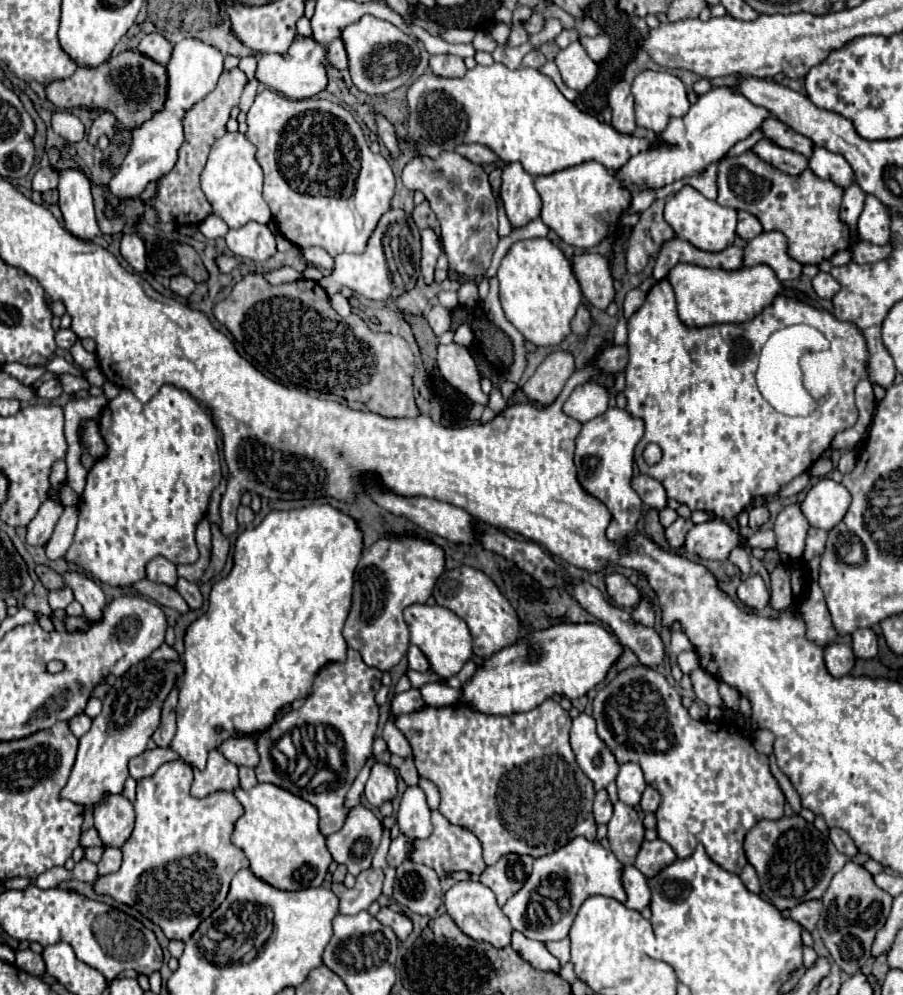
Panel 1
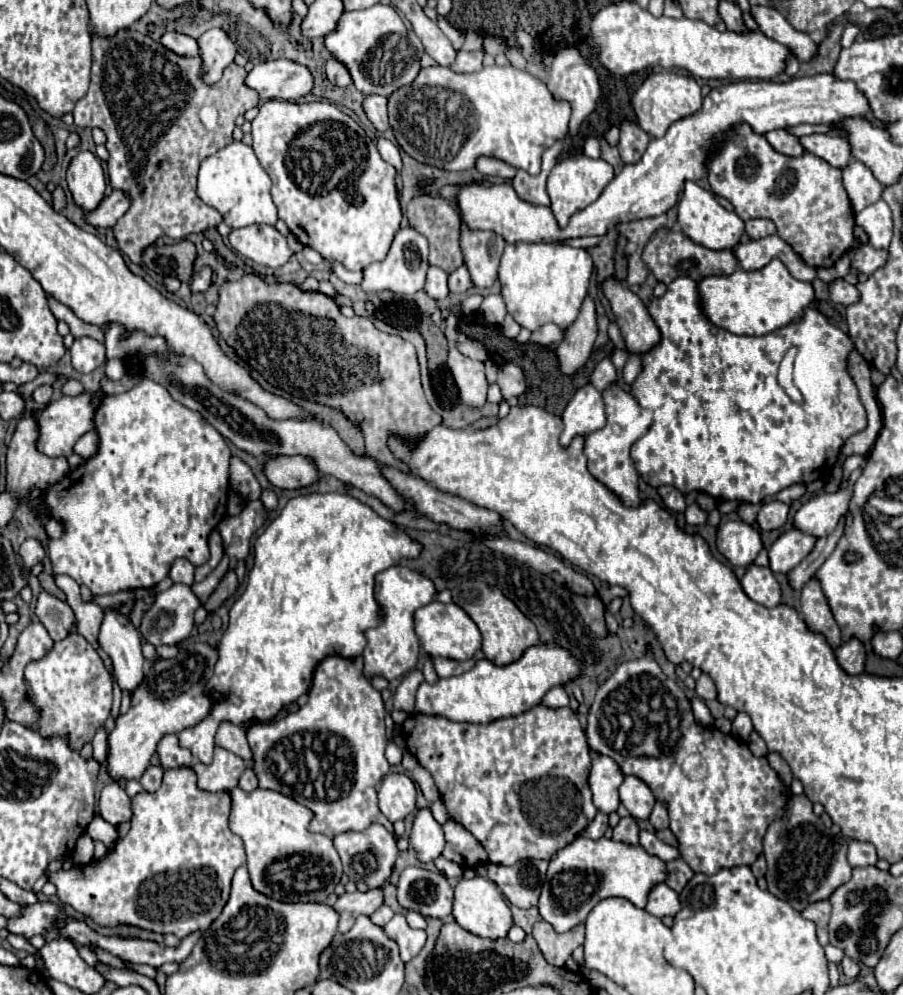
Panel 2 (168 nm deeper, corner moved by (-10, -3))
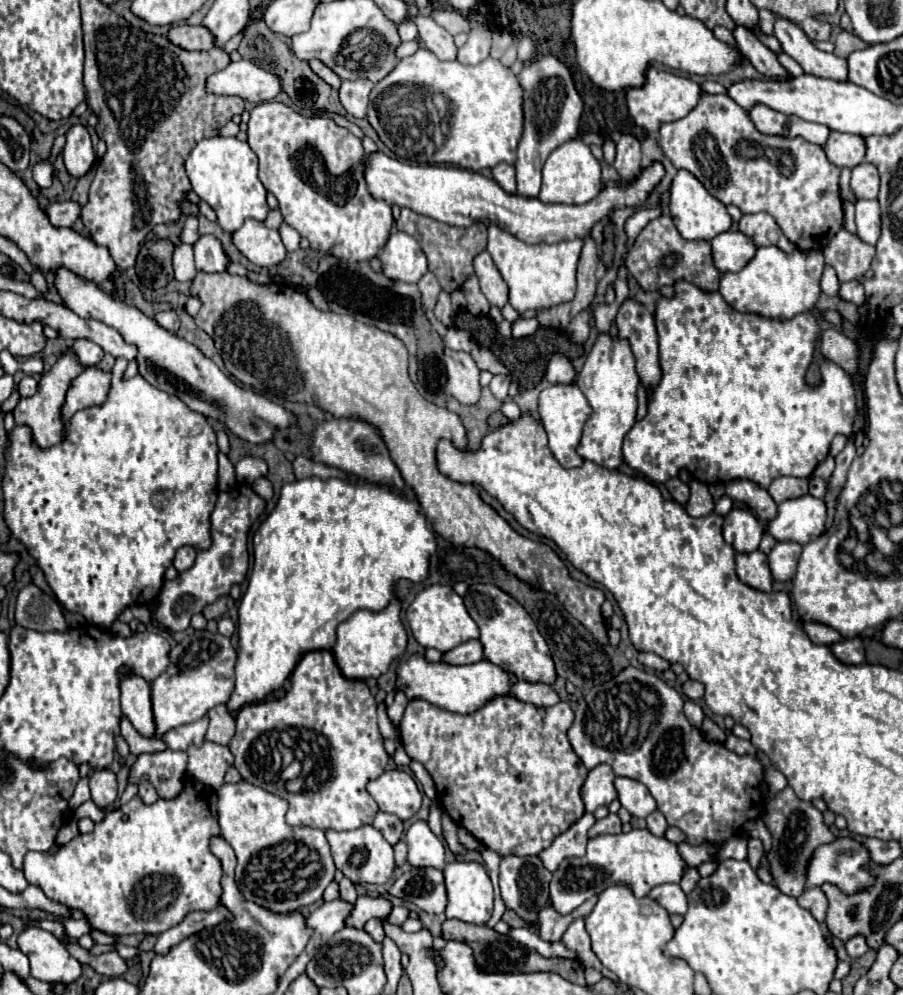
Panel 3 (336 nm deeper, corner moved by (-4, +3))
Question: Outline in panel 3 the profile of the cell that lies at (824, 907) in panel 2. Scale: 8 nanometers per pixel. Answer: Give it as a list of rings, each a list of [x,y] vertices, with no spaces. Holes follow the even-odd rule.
[[[820,888],[804,890],[802,896],[798,898],[798,904],[802,908],[806,908],[818,922],[824,922],[826,910],[828,910],[828,900],[826,900],[826,896],[824,896],[824,892]]]

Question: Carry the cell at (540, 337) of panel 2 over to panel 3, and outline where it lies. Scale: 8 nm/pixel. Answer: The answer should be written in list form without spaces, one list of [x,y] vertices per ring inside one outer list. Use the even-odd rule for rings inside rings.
[[[522,318],[512,324],[512,336],[514,338],[524,338],[530,336],[538,330],[538,320],[536,318]]]

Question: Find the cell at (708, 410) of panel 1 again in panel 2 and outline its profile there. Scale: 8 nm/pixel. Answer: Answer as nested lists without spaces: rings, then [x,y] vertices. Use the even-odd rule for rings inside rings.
[[[676,278],[672,284],[668,284],[668,290],[666,290],[664,296],[654,298],[650,302],[648,314],[652,316],[654,324],[658,326],[662,338],[648,352],[640,354],[642,372],[632,382],[632,396],[650,414],[650,420],[652,420],[652,428],[650,428],[648,436],[642,436],[632,446],[632,460],[634,460],[636,470],[640,472],[640,476],[650,486],[658,488],[662,484],[670,484],[670,486],[678,488],[682,494],[698,490],[698,492],[710,494],[714,500],[730,500],[730,502],[738,502],[738,504],[758,504],[766,496],[774,496],[774,494],[778,494],[780,490],[784,490],[784,488],[788,488],[792,484],[808,484],[808,482],[818,480],[818,478],[824,480],[832,472],[832,466],[836,464],[840,448],[846,442],[846,438],[850,438],[852,434],[858,434],[860,430],[866,428],[866,410],[864,410],[864,406],[860,402],[858,388],[854,386],[854,380],[850,378],[850,372],[848,372],[848,356],[850,356],[850,352],[856,346],[854,346],[854,342],[852,342],[852,338],[848,334],[844,334],[840,328],[830,324],[828,318],[822,316],[818,310],[808,306],[798,320],[794,320],[794,322],[786,324],[784,328],[780,328],[776,332],[770,332],[766,336],[736,336],[736,334],[732,334],[732,332],[728,332],[724,328],[718,328],[718,326],[710,324],[706,318],[700,316],[698,290],[696,290],[696,282],[692,278]],[[790,346],[798,346],[798,354],[796,354],[796,362],[794,364],[798,364],[798,390],[804,394],[804,406],[792,404],[792,400],[776,384],[778,364],[782,360],[782,354]]]

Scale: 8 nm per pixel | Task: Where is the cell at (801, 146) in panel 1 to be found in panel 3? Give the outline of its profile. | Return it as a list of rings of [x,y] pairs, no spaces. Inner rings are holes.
[[[830,132],[830,138],[824,146],[824,152],[832,164],[838,168],[854,168],[856,164],[864,162],[866,144],[862,136]]]

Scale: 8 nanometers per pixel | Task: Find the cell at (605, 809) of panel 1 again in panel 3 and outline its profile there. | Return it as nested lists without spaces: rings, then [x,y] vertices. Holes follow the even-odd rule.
[[[584,814],[574,826],[568,828],[568,832],[560,834],[544,852],[538,854],[542,864],[554,872],[560,866],[560,860],[564,858],[578,858],[584,856],[586,852],[586,842],[588,842],[588,828],[594,824],[592,814]]]

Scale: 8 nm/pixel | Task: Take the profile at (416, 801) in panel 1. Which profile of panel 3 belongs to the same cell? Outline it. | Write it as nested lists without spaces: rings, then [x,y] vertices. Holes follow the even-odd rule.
[[[414,822],[406,836],[408,844],[408,864],[414,868],[438,868],[442,870],[444,864],[444,842],[432,834],[426,822]]]

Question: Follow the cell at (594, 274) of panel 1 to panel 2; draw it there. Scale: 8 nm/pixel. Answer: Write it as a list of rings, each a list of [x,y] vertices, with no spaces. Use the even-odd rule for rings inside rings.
[[[614,276],[602,282],[602,292],[612,308],[626,348],[634,354],[650,350],[660,340],[660,332],[648,316],[642,300],[626,286],[622,286]]]

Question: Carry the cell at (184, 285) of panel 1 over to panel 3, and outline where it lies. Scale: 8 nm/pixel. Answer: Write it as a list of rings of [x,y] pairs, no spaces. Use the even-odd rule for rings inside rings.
[[[204,234],[194,244],[194,256],[196,256],[196,268],[202,272],[226,272],[230,260],[220,244],[218,238]]]

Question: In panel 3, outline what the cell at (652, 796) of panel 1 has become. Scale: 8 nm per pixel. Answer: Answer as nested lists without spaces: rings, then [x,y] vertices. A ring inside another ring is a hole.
[[[652,812],[648,818],[646,818],[646,822],[648,822],[648,830],[654,834],[654,836],[664,836],[664,832],[666,832],[666,828],[668,828],[668,822],[666,822],[666,818],[662,816],[662,812]]]

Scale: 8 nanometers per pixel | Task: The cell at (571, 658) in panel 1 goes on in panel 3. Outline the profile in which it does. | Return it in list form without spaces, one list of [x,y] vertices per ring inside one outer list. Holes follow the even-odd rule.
[[[412,654],[408,660],[400,662],[396,668],[396,688],[402,690],[410,700],[422,698],[434,706],[440,706],[450,712],[470,714],[476,708],[484,706],[496,696],[506,696],[510,692],[508,672],[496,668],[496,664],[482,660],[478,664],[456,666],[446,662],[428,662],[422,654]]]

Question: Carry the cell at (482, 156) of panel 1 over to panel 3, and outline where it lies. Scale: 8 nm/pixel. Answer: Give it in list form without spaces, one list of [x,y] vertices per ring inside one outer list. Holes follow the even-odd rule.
[[[498,164],[496,168],[492,168],[494,180],[508,192],[508,194],[516,194],[516,170],[512,164]]]

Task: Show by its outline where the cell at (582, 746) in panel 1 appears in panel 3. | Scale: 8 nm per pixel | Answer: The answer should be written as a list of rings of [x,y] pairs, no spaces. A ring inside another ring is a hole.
[[[598,764],[588,772],[588,778],[582,788],[582,798],[586,812],[594,812],[598,806],[608,806],[616,798],[614,772],[608,764]]]

